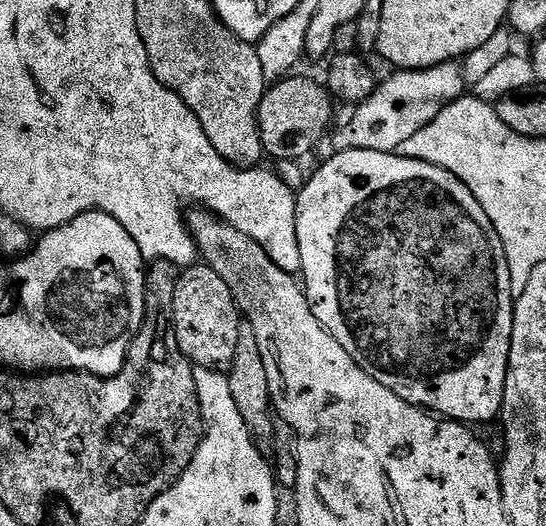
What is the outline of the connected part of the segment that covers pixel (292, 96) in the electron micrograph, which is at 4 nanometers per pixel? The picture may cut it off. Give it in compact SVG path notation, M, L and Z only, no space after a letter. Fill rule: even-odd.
M301 73L273 82L265 90L256 114L256 132L264 146L265 156L275 161L295 160L304 158L315 152L316 146L324 135L329 134L332 123L332 106L334 100L328 93L327 86L307 79Z

